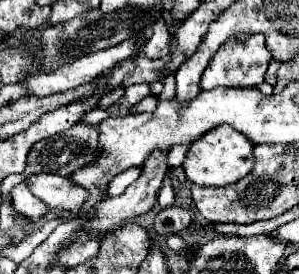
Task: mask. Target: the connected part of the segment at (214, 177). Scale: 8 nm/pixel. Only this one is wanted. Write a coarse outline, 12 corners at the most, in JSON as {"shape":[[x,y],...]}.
{"shape":[[232,126],[192,142],[184,172],[228,186],[252,170],[254,144]]}

